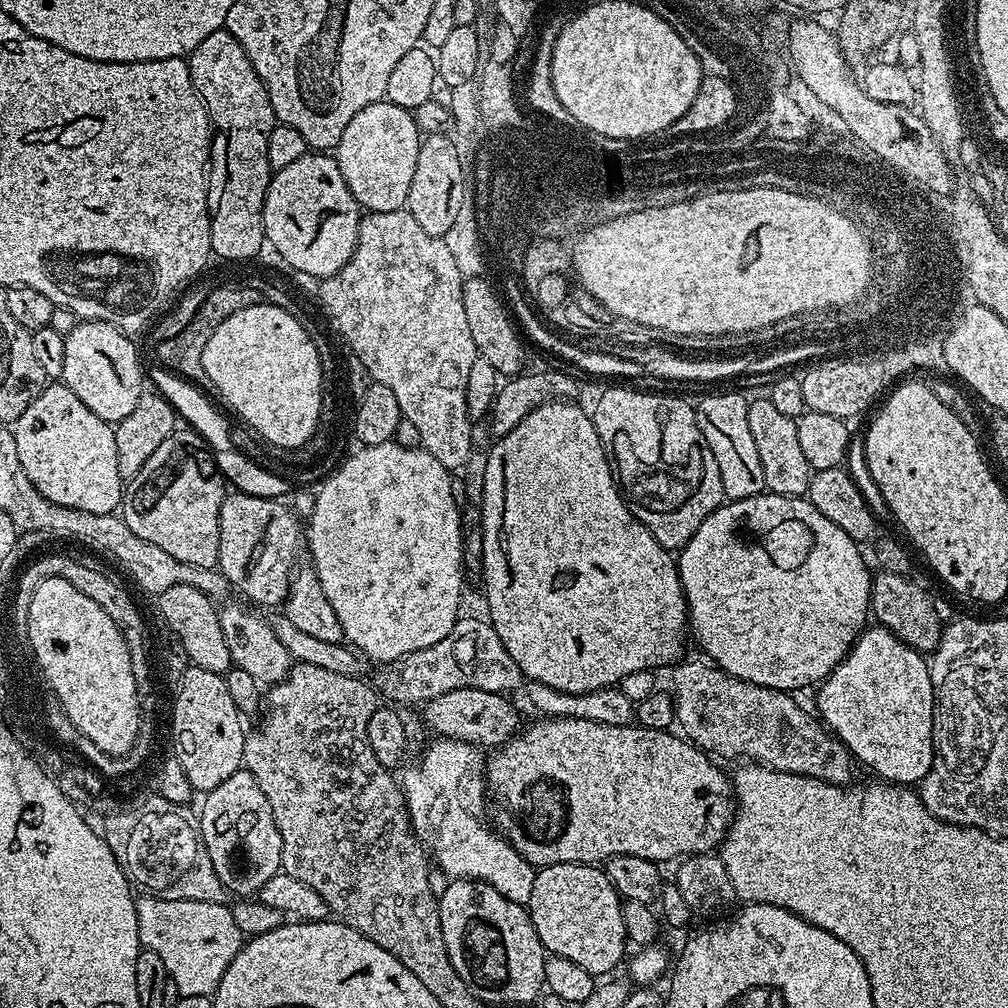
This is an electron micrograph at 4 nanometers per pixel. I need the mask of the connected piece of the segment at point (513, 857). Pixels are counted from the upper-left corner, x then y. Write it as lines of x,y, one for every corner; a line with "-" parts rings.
451,738
433,739
433,744
424,752
424,757
413,768
408,768
402,776
404,800
408,804
408,818
412,828
425,849
430,850
435,867
449,878
460,878
464,872
464,844
476,844
475,875
494,886
498,894
510,898
510,902
528,905
534,890
537,869
532,867
522,854
514,850
499,831
491,832
466,805
472,796
482,792
481,775
486,760
481,749
464,740

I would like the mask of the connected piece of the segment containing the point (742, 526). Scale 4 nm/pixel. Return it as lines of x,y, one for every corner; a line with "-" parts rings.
761,494
754,498
728,500
721,504
718,510
714,510
714,514
710,514
710,518
706,518
706,522
702,522
702,526
698,526
694,538
690,538
690,542
678,552
680,581
684,587
684,596
688,600
690,628
694,633
694,640
704,647
703,655
723,672
779,692
792,694
797,691
795,688
819,685
842,663
855,644
856,637
864,631
864,619
869,619
870,616
873,573
868,572
868,564
864,561
860,548
861,545
852,540
846,530
838,530
838,526
834,526
834,522
830,522
826,514
818,514
816,507
806,498

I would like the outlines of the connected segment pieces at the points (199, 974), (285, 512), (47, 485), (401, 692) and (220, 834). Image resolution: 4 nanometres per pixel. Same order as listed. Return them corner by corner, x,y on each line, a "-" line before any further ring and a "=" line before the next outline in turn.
140,894
136,896
136,913
141,945
166,962
169,977
178,986
181,996
211,997
218,982
222,982
222,974
226,974
226,966
234,962
246,943
246,936
234,922
228,906
159,900
151,894
=
229,491
222,502
220,511
220,563
218,569
228,580
233,589
236,588
245,596
245,601
253,605
265,604
272,608
283,605
288,599
288,587
294,575
294,565
297,563
296,551
302,548
302,524
296,521
296,516
279,499
264,499
252,497
250,494
=
52,382
37,392
23,414
14,421
14,433
22,470
50,502
92,514
106,515
119,509
122,481
118,470
118,450
114,450
113,425
98,418
98,414
94,414
94,410
90,410
90,406
86,406
86,402
82,402
82,398
78,398
78,394
70,391
64,383
=
468,614
461,615
454,630
450,630
442,642
434,642
434,646
426,646
426,650
414,650
414,654
406,654
401,660
391,661
387,668
388,675
383,678
380,690
396,706
420,706
438,698
438,694
450,694
450,690
463,688
501,694
519,693
526,680
522,670
518,670
518,662
514,662
506,646
502,646
502,638
498,638
491,622
=
241,770
230,774
222,786
214,786
203,797
204,809
199,809
198,815
202,826
203,847
210,854
210,862
214,862
214,874
237,897
252,898
260,893
262,886
274,878
274,874
281,871
282,862
282,834
278,834
278,826
274,822
274,814
266,794
262,794
262,786
254,782
254,774

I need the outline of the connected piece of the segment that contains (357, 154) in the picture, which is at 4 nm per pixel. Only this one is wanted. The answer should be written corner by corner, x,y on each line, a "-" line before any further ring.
387,102
371,104
350,118
350,126
342,130
342,138
334,149
350,194
368,212
390,212
408,203
414,166
418,166
418,150
422,133
416,128
413,113

